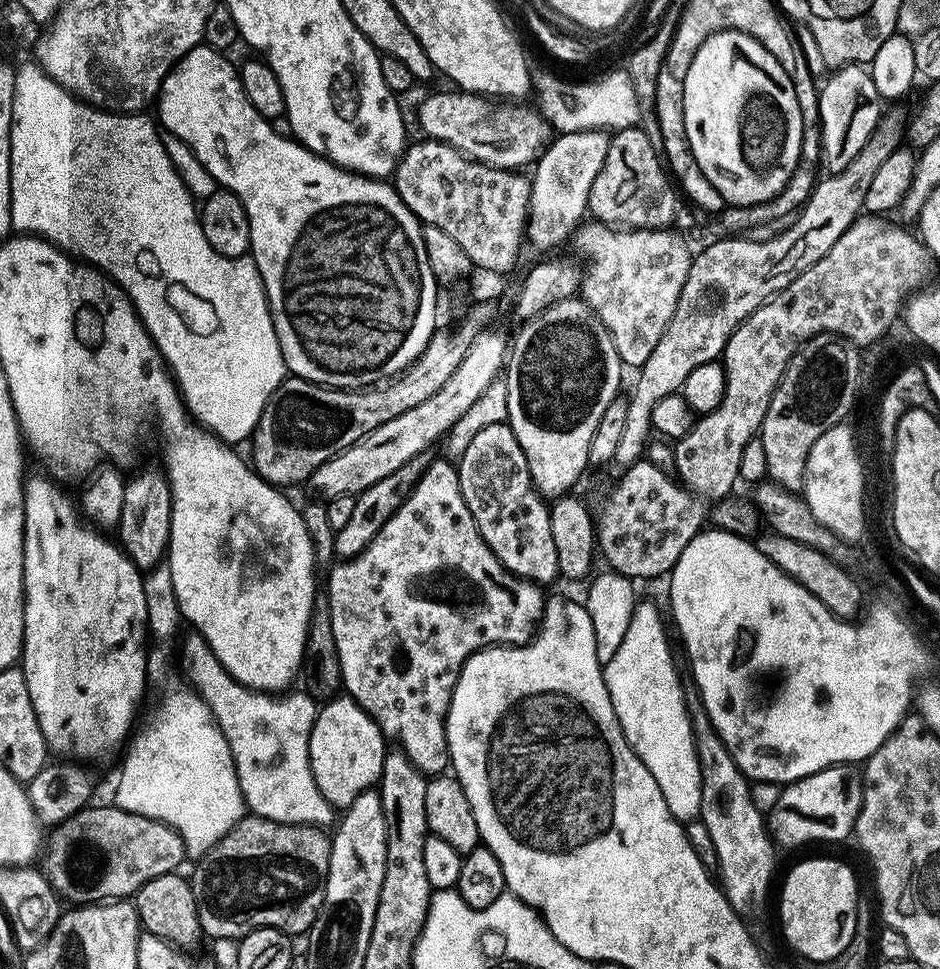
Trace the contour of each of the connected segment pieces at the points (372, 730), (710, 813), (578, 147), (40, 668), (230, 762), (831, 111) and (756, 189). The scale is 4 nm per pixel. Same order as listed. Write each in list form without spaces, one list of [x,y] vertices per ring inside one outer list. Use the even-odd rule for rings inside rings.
[[[337,694],[317,711],[316,721],[308,735],[308,757],[314,774],[314,782],[322,798],[326,798],[326,802],[331,804],[333,809],[343,810],[350,807],[354,798],[358,798],[358,794],[369,791],[379,781],[385,751],[384,733],[380,731],[380,727],[376,725],[369,712],[351,696]]]
[[[699,695],[687,697],[688,717],[692,720],[692,736],[696,739],[696,753],[700,763],[700,814],[699,823],[704,823],[708,831],[708,840],[716,851],[716,864],[720,867],[718,884],[733,910],[742,918],[756,916],[768,904],[768,887],[772,884],[772,871],[776,868],[776,852],[774,841],[766,827],[766,816],[755,808],[751,801],[751,783],[742,769],[734,762],[728,747],[714,730],[710,718],[704,709]]]
[[[607,131],[598,132],[561,132],[548,145],[547,150],[540,155],[530,172],[532,193],[528,207],[528,223],[526,225],[526,240],[536,248],[552,248],[564,239],[571,237],[576,229],[581,227],[588,212],[588,195],[594,186],[594,178],[598,178],[598,170],[602,170],[602,162],[606,162],[608,153]]]
[[[29,475],[24,482],[24,635],[22,637],[22,667],[26,678],[26,690],[30,690],[30,702],[42,730],[42,738],[48,744],[49,753],[60,758],[75,757],[77,761],[100,760],[108,756],[124,739],[129,739],[132,728],[132,715],[136,703],[144,696],[144,683],[149,683],[146,637],[148,636],[148,615],[146,614],[146,594],[144,576],[136,563],[126,555],[119,543],[107,540],[103,531],[82,519],[78,504],[71,500],[60,488],[55,479],[47,475]]]
[[[183,687],[166,689],[148,720],[148,728],[135,733],[136,741],[134,736],[132,749],[124,760],[120,781],[116,784],[114,804],[127,812],[168,824],[182,838],[185,853],[189,857],[199,858],[206,855],[244,817],[246,805],[238,782],[236,763],[222,730],[216,725],[206,701],[191,687]]]
[[[847,64],[844,68],[837,68],[831,73],[832,76],[825,82],[824,88],[819,89],[818,111],[820,113],[820,150],[822,153],[823,167],[828,167],[829,173],[841,172],[846,170],[846,166],[850,166],[850,162],[854,162],[854,158],[858,158],[858,154],[862,150],[862,146],[866,146],[866,142],[870,138],[870,134],[874,134],[876,124],[882,115],[882,99],[878,94],[877,87],[874,86],[874,80],[867,67],[858,64]]]
[[[725,29],[722,32],[714,32],[702,42],[700,49],[694,54],[690,66],[686,70],[682,81],[684,86],[684,125],[686,126],[686,138],[690,142],[690,150],[706,178],[714,186],[718,194],[722,194],[725,205],[734,208],[752,207],[755,204],[765,203],[767,200],[774,199],[783,188],[790,182],[791,175],[794,174],[795,167],[800,160],[800,151],[802,150],[803,140],[803,122],[804,112],[799,109],[799,98],[795,93],[794,82],[788,73],[787,68],[762,46],[760,40],[756,40],[749,32],[739,32],[736,29]]]

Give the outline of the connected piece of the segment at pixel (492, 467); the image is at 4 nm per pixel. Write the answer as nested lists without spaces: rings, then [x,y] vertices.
[[[507,423],[490,424],[479,431],[470,441],[464,453],[458,458],[460,489],[462,498],[474,518],[480,531],[480,537],[490,546],[490,550],[502,562],[508,572],[513,572],[521,580],[530,580],[537,586],[545,586],[552,579],[560,576],[558,566],[558,550],[554,550],[554,534],[550,534],[549,505],[545,497],[536,491],[530,478],[530,466],[526,462],[526,454],[522,454],[522,446],[518,446],[518,438],[514,438],[512,429]]]

